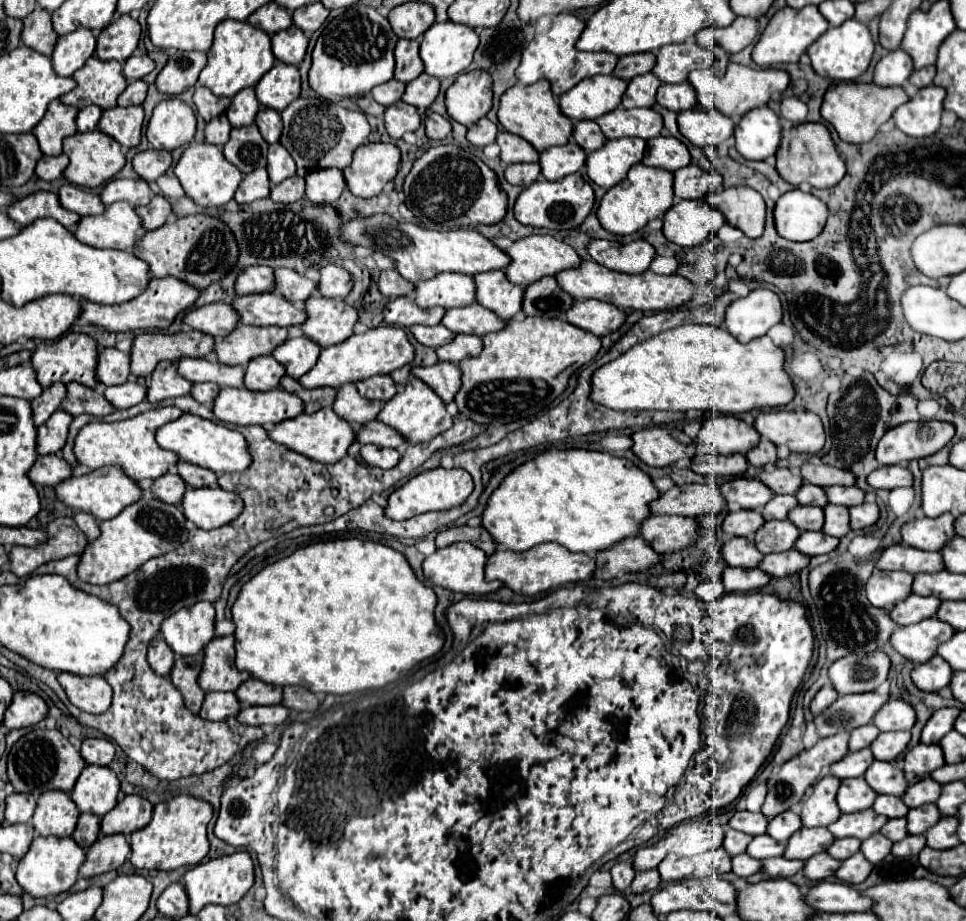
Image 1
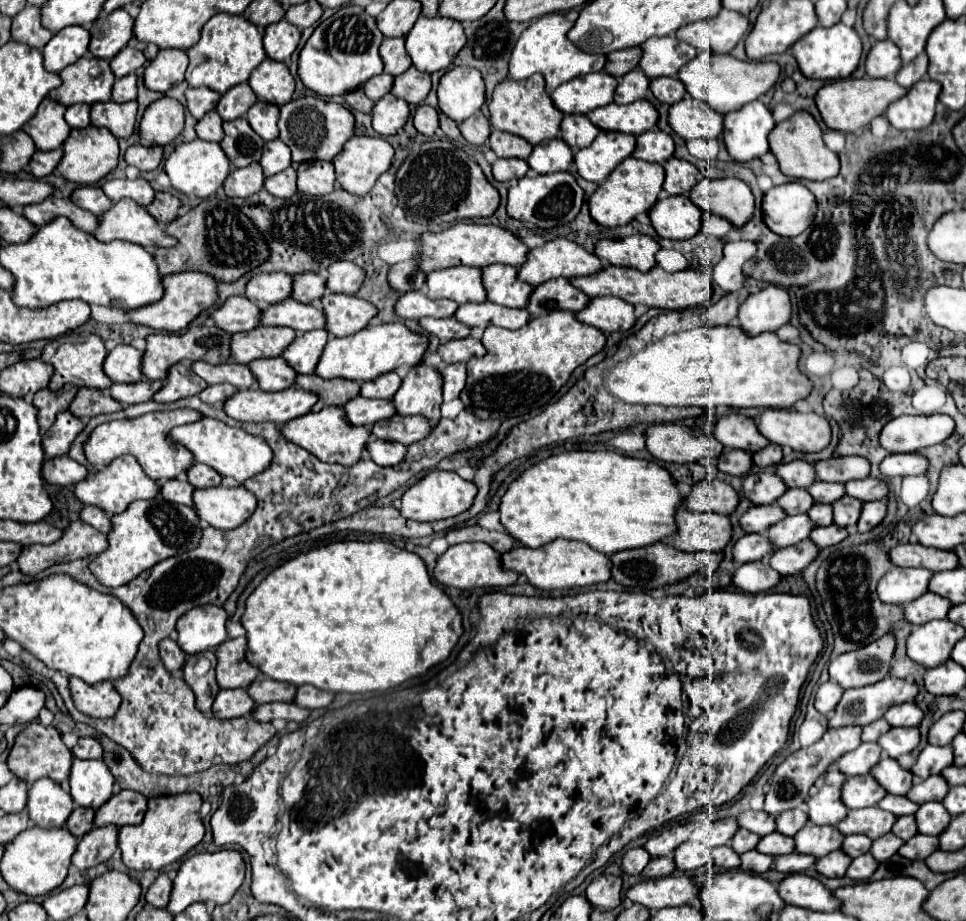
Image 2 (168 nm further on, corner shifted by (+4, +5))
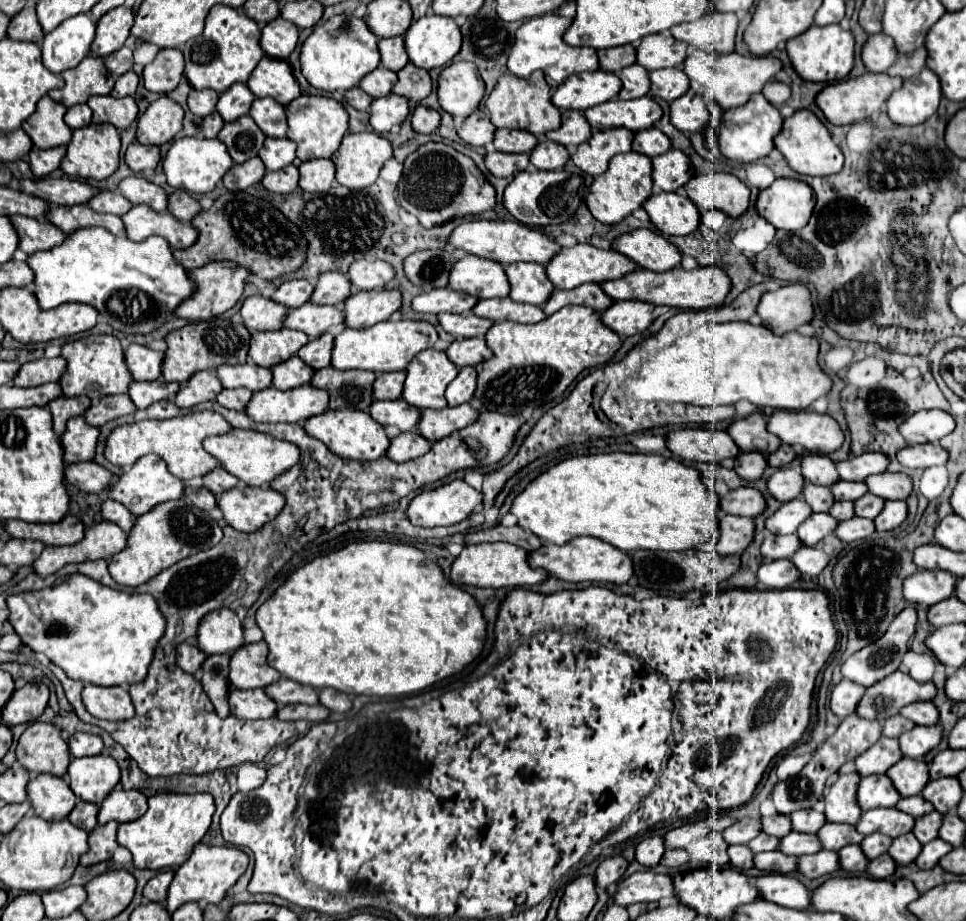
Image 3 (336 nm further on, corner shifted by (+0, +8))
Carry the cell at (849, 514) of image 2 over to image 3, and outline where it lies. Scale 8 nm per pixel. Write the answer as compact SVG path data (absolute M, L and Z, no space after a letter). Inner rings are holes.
M866 493L864 497L860 497L856 501L856 515L858 517L874 519L882 509L884 509L884 499L880 499L880 497L872 495L872 493Z

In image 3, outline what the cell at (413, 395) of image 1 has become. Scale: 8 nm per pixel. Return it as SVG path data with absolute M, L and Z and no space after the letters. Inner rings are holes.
M438 349L422 351L410 365L404 383L402 397L418 409L442 409L446 407L444 389L458 375L458 367L452 365L448 355Z

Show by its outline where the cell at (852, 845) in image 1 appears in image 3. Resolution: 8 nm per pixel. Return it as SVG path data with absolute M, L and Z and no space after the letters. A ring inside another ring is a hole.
M872 833L872 835L864 837L864 841L860 843L860 847L862 847L862 851L864 851L864 855L866 855L868 859L876 859L876 857L880 857L880 855L888 853L888 849L890 849L892 841L894 841L894 839L892 839L892 837L888 837L888 835Z

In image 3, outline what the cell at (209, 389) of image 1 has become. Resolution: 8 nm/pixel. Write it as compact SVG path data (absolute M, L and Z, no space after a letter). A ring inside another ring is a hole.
M224 389L216 401L226 407L226 409L234 409L234 411L244 411L248 401L252 397L252 391L250 389Z

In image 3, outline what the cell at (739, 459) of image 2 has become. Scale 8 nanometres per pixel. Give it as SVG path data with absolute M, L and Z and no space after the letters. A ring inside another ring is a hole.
M758 451L752 453L740 453L740 457L734 459L734 471L744 481L758 481L766 471L766 457Z

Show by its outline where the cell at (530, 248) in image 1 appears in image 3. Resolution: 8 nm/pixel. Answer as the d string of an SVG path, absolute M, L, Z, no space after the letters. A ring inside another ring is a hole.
M576 245L576 247L564 247L548 265L546 265L546 273L550 277L550 281L554 283L556 289L574 289L582 283L594 281L594 283L602 283L602 281L610 281L610 279L620 279L632 271L636 271L638 265L628 259L626 255L610 249L598 249L592 245Z

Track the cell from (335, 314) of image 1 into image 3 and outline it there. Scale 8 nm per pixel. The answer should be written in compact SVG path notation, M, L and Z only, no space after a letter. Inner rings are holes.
M398 289L356 291L344 303L344 315L346 315L344 323L346 327L352 327L352 329L372 327L380 321L390 319L390 315L396 313L400 307L402 307L402 293Z

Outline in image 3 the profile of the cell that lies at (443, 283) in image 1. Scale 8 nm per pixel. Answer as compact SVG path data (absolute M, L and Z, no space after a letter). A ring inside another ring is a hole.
M468 255L454 263L450 271L450 287L456 291L466 291L480 299L508 297L510 283L504 267L496 261Z

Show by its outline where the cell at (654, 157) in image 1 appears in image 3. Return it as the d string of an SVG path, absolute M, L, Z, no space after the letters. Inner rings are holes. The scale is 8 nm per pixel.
M650 127L650 129L634 133L632 151L636 151L636 153L656 157L656 155L662 155L662 153L666 153L670 149L672 149L670 139L662 131L658 131L656 127Z

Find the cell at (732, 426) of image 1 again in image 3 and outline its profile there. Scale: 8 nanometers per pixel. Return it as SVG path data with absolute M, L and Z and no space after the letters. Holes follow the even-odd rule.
M752 413L748 419L738 419L728 427L730 437L736 441L740 451L774 453L780 447L780 439L768 433L766 421L760 413Z

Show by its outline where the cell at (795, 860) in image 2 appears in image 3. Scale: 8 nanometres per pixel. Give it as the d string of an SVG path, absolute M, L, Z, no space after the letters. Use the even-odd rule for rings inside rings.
M820 851L798 857L798 871L808 879L818 879L840 871L840 857L836 851Z

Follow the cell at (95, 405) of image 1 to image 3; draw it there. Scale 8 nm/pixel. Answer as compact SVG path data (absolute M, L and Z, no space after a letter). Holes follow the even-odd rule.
M108 395L102 397L100 401L96 401L84 415L84 419L94 425L94 427L102 427L108 421L114 421L122 415L130 415L136 411L136 405L132 403L132 399L128 395Z

